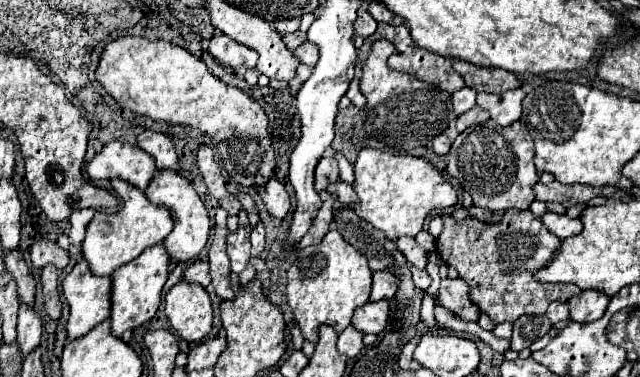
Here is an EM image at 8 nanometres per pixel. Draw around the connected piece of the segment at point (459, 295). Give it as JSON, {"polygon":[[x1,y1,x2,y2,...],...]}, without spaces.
{"polygon":[[449,278,441,280,441,288,439,288,435,300,437,300,439,306,451,310,453,314,461,316,463,320,477,322,477,318,479,318,479,310,469,300,467,284,461,278,457,278,457,280,449,280]]}

